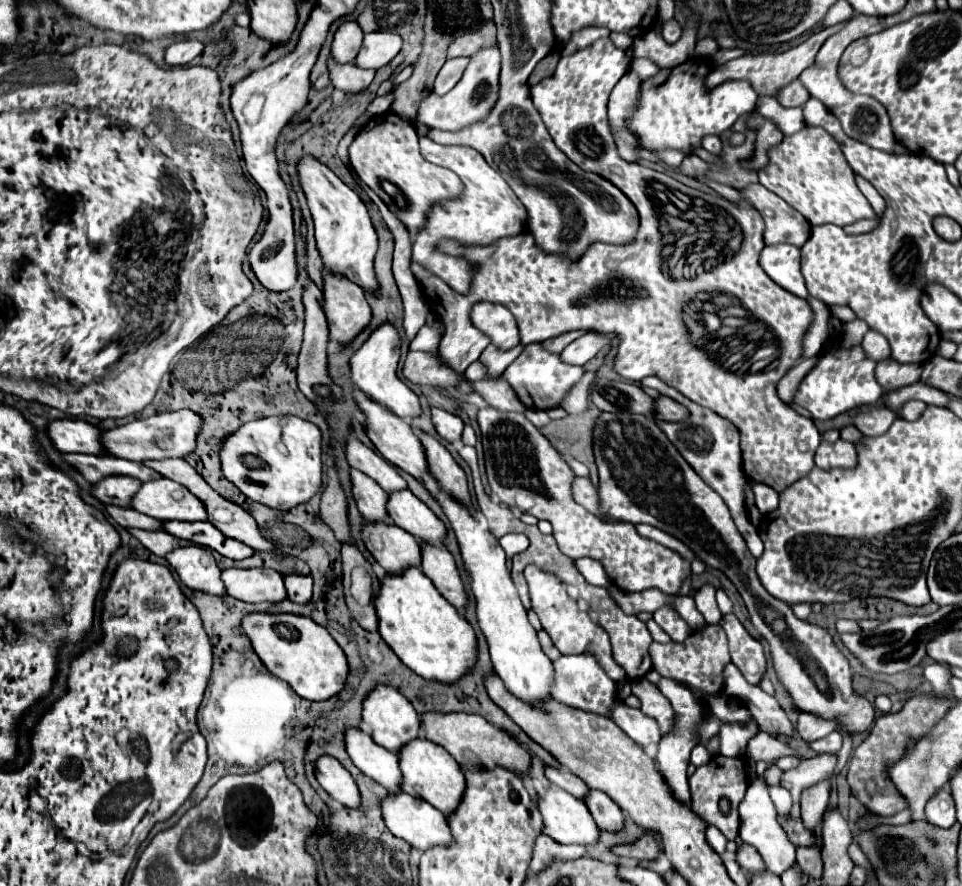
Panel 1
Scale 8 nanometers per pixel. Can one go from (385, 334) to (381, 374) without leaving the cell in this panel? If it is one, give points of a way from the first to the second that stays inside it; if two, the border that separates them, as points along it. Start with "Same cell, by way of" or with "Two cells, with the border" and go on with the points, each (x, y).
Same cell, by way of (385, 354)

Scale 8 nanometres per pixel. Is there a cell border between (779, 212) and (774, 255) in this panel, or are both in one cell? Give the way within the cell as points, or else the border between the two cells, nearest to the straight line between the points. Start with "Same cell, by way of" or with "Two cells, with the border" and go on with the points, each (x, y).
Two cells, with the border (766, 245), (777, 245), (787, 243), (792, 244), (793, 246), (797, 246), (797, 248), (800, 249)

